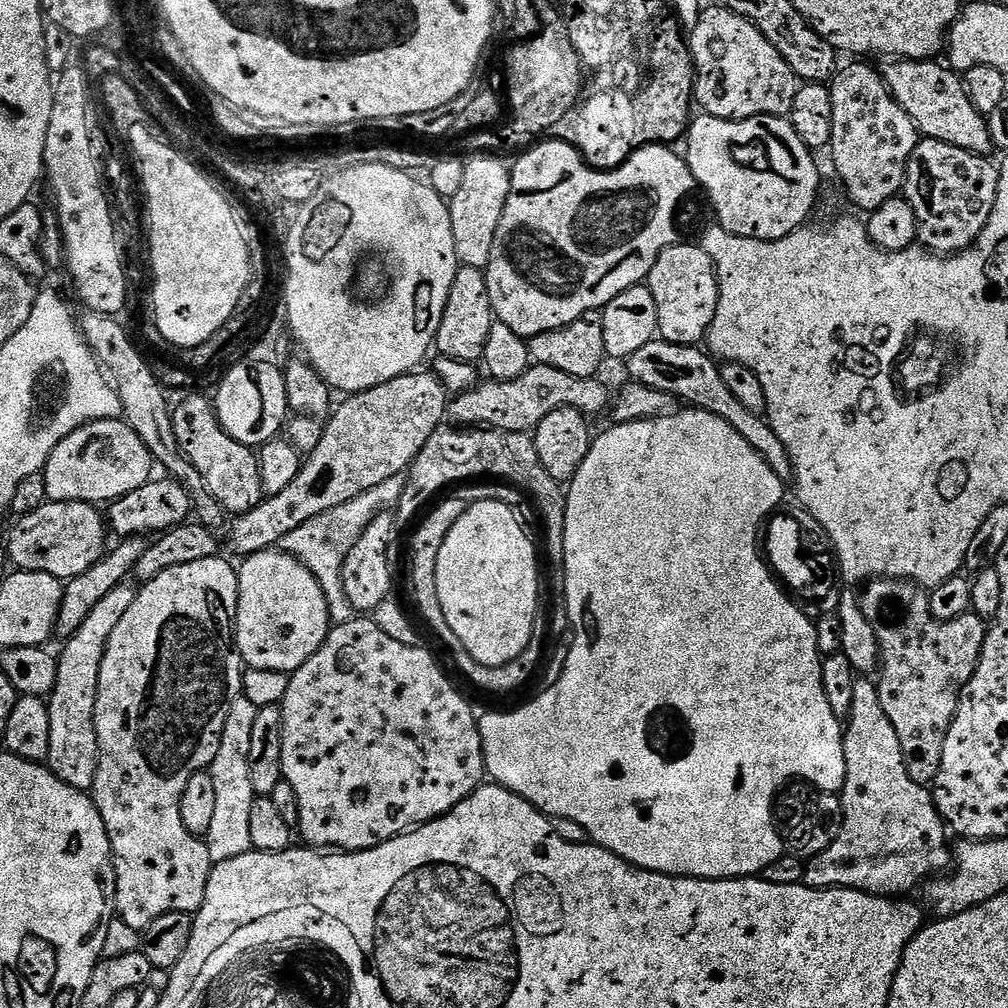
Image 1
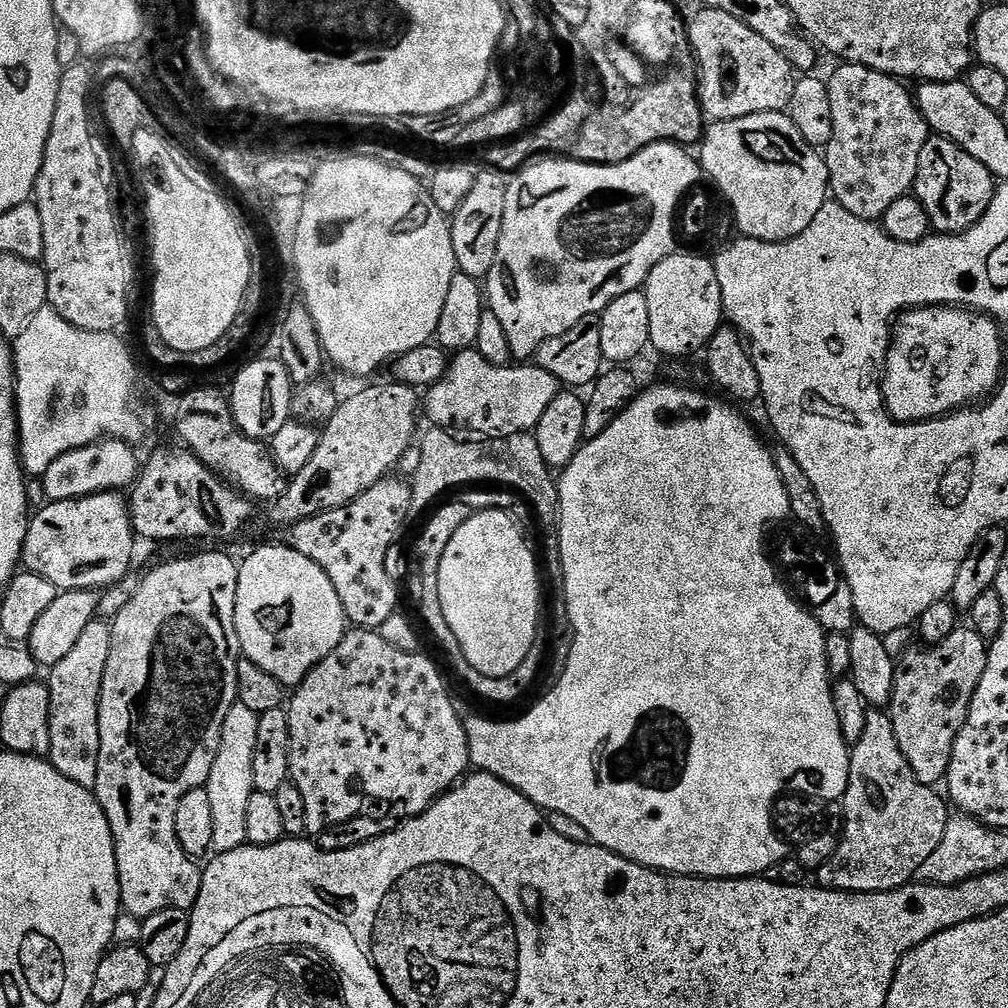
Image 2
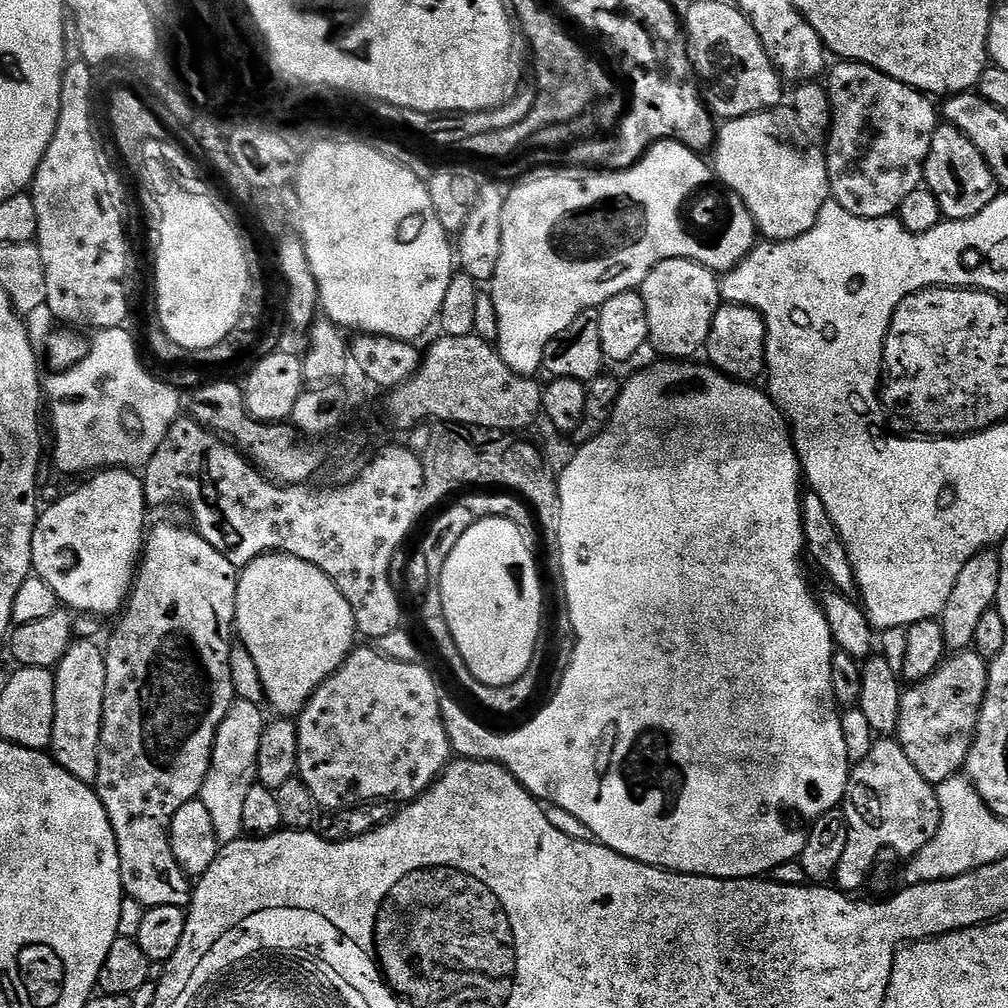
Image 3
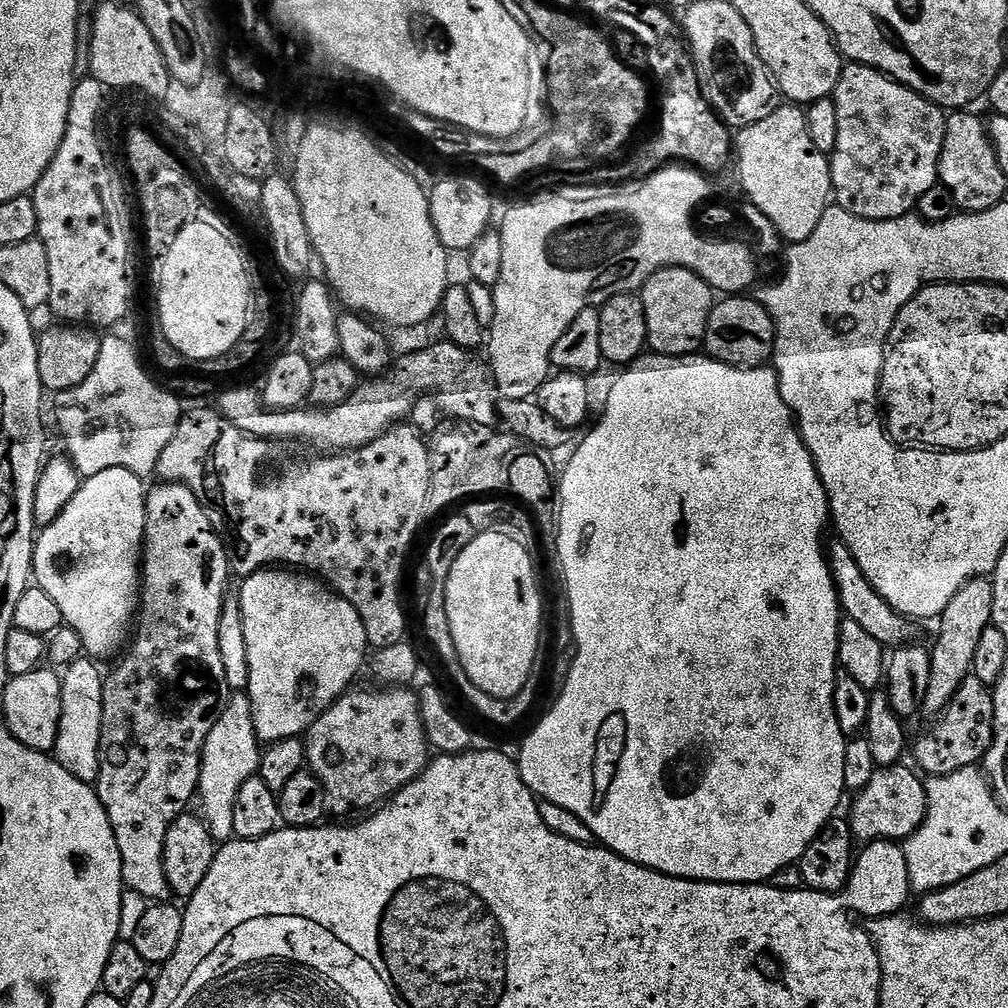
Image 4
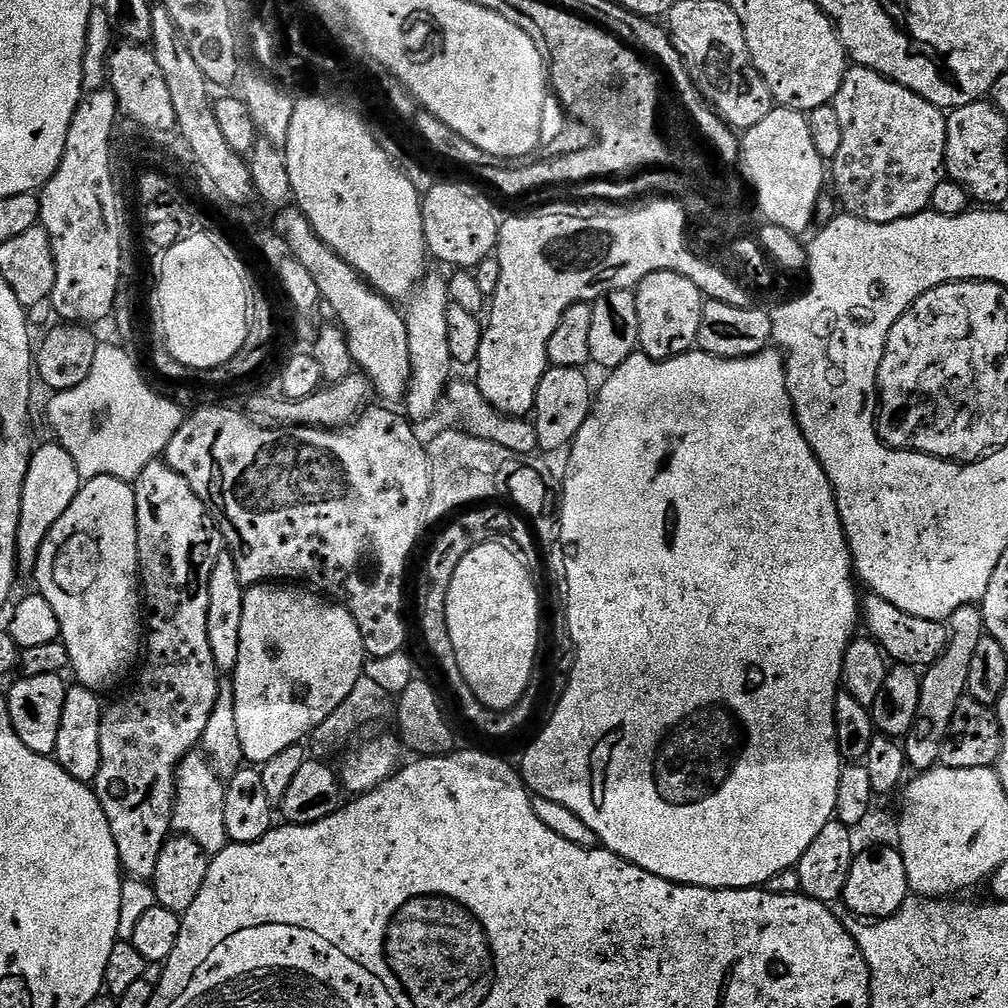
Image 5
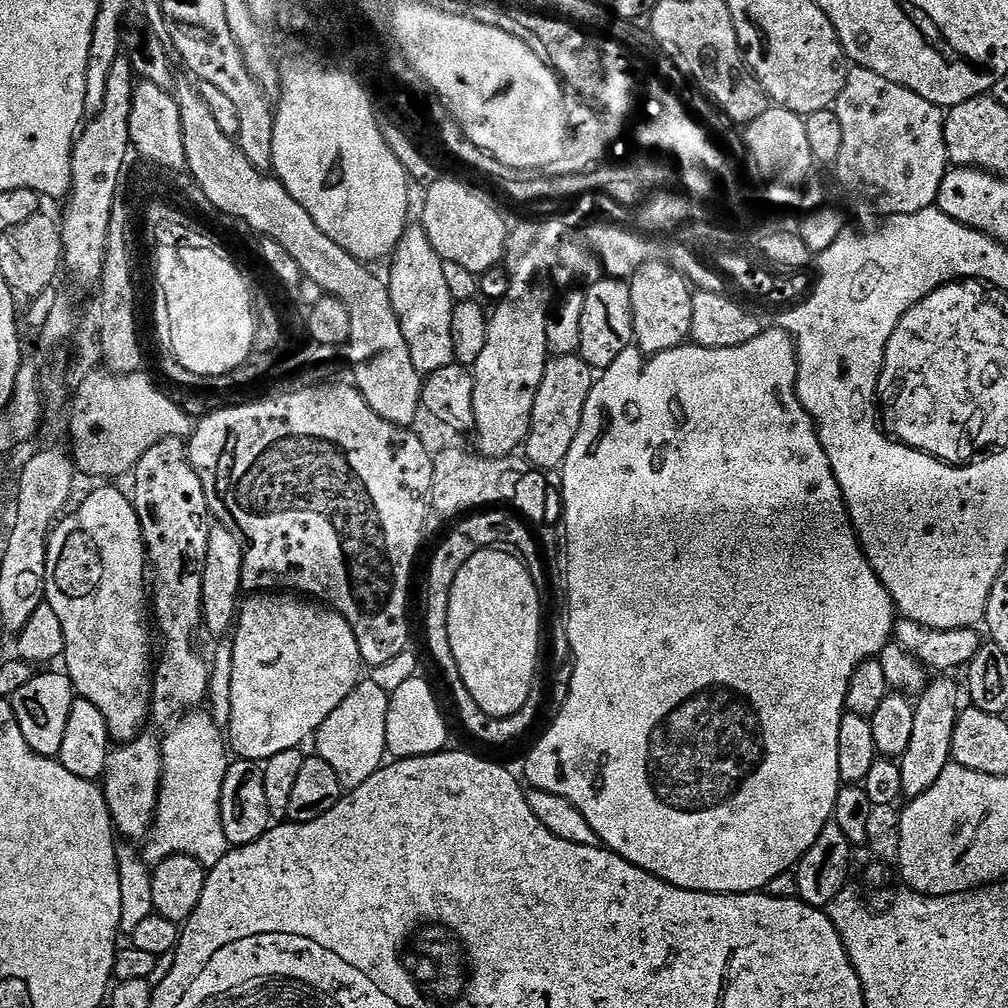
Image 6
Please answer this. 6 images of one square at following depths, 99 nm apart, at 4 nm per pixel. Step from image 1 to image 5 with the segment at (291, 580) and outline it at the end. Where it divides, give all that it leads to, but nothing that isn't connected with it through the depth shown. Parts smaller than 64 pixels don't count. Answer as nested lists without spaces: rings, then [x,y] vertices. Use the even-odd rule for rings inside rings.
[[[265,582],[251,585],[244,593],[242,642],[238,645],[238,666],[230,673],[230,679],[234,688],[235,723],[238,726],[241,754],[243,759],[252,766],[263,766],[266,762],[270,762],[270,758],[274,758],[274,754],[286,750],[286,746],[294,746],[301,743],[305,738],[311,737],[316,727],[326,721],[326,718],[329,718],[330,714],[334,713],[334,710],[342,705],[342,702],[346,701],[346,696],[350,694],[354,684],[364,674],[366,653],[358,622],[354,622],[354,618],[347,612],[344,605],[337,604],[315,591],[313,591],[314,593],[307,592],[304,588],[307,587],[289,586],[284,582]]]

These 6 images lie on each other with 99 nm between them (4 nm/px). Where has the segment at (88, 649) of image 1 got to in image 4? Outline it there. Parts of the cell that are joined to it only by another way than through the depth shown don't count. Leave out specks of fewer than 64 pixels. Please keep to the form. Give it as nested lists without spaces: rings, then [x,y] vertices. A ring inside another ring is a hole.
[[[79,658],[62,672],[62,718],[58,726],[58,738],[54,759],[74,778],[95,785],[100,773],[100,739],[102,738],[102,698],[105,677],[96,669],[97,661]]]

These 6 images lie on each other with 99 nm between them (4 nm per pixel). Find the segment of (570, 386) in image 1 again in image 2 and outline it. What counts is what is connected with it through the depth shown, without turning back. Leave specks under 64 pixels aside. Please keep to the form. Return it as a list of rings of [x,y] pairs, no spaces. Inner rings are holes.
[[[475,347],[461,348],[451,357],[448,372],[442,377],[436,385],[432,388],[427,389],[426,395],[422,400],[422,408],[428,416],[432,419],[431,423],[438,428],[446,428],[449,430],[460,430],[456,428],[465,428],[465,433],[468,434],[483,434],[485,437],[491,438],[493,436],[513,436],[519,432],[531,433],[538,426],[538,422],[542,418],[542,414],[546,414],[546,406],[550,406],[550,402],[554,402],[554,398],[562,391],[562,385],[559,380],[554,378],[554,374],[546,374],[546,370],[536,367],[535,363],[532,362],[513,362],[507,364],[491,364],[482,358],[482,354],[477,352]]]

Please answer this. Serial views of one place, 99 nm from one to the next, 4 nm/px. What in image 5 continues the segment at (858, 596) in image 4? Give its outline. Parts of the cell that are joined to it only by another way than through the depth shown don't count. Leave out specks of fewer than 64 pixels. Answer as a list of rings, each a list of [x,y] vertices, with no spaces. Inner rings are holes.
[[[865,595],[862,600],[862,624],[868,627],[867,635],[876,641],[885,657],[893,665],[904,664],[907,668],[923,670],[943,654],[948,645],[948,625],[930,618],[914,618],[886,602],[881,596]]]

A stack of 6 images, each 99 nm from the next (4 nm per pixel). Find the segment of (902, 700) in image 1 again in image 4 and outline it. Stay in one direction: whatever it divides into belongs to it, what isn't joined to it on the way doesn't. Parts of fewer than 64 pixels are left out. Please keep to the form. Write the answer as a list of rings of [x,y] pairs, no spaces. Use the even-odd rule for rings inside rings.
[[[974,675],[962,682],[958,694],[946,706],[946,710],[935,717],[932,729],[916,740],[916,764],[925,777],[949,776],[963,768],[979,765],[987,756],[994,738],[994,702],[989,685],[978,682]]]

